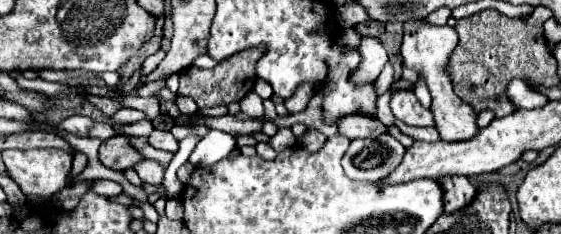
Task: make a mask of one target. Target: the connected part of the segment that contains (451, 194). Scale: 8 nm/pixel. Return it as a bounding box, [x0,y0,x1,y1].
[441,178,477,214]

